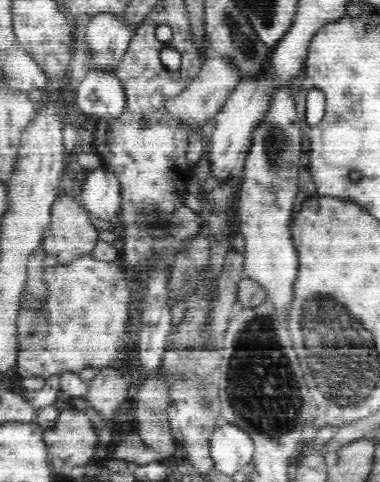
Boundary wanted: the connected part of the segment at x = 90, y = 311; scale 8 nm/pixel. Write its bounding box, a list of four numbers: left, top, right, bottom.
[16,254,129,378]

